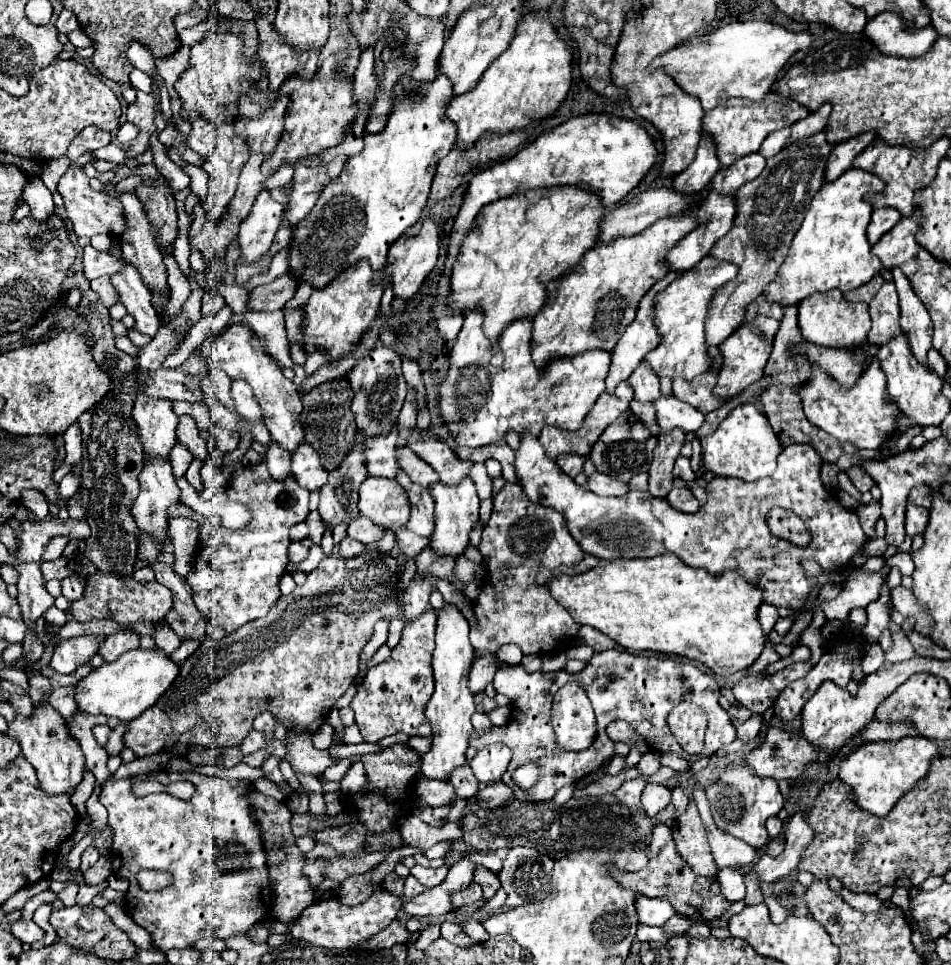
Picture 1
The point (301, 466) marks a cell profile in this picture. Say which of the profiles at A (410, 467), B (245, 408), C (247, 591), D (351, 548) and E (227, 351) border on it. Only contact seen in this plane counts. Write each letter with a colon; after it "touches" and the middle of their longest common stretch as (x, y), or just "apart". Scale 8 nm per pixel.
A: apart
B: apart
C: touches (300, 485)
D: apart
E: touches (298, 447)

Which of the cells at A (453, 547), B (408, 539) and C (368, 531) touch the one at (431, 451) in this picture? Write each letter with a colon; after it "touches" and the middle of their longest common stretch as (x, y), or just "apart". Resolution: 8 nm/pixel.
A: touches (455, 484)
B: apart
C: apart

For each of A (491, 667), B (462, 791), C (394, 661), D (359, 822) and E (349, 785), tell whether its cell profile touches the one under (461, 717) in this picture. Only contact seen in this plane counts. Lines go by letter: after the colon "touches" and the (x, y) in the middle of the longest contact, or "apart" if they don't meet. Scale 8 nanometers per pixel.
A: touches (468, 679)
B: touches (455, 768)
C: touches (433, 677)
D: touches (420, 765)
E: apart

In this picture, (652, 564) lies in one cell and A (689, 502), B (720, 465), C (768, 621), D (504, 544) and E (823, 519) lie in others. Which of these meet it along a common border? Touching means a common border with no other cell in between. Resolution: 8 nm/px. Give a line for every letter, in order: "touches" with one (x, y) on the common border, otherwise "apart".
A: apart
B: apart
C: touches (759, 621)
D: touches (562, 606)
E: touches (692, 566)

